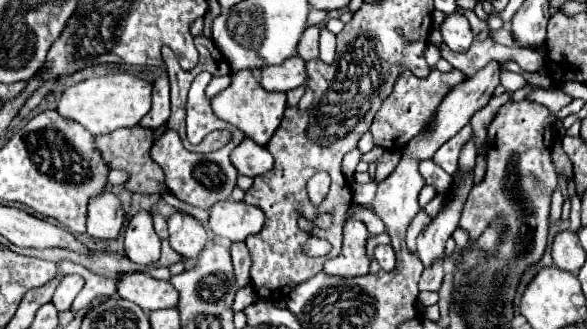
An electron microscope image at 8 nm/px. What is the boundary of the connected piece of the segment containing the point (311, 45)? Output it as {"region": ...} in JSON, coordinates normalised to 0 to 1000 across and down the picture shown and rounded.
{"region":[[[528,79],[528,85],[518,97],[518,116],[511,122],[511,158],[508,158],[508,170],[511,170],[518,188],[542,176],[542,97],[545,97],[545,85]]]}

